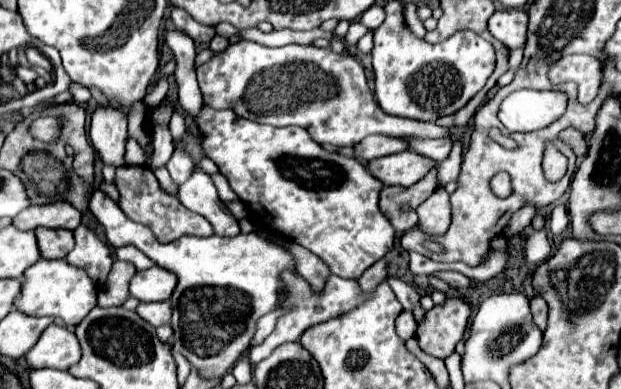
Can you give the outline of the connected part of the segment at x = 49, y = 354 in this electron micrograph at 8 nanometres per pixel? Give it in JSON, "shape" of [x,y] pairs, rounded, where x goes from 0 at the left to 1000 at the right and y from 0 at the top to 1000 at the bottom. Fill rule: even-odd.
{"shape":[[[90,830],[74,841],[61,882],[42,907],[42,923],[55,949],[113,949],[119,933],[129,928],[129,918],[132,897],[122,861]]]}

